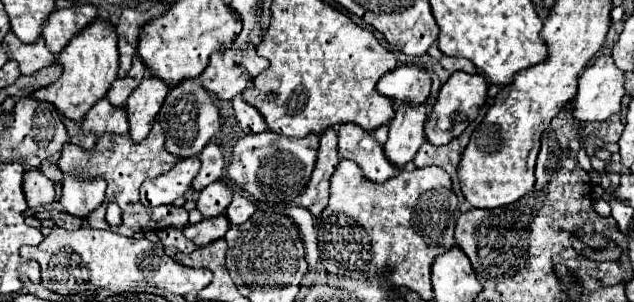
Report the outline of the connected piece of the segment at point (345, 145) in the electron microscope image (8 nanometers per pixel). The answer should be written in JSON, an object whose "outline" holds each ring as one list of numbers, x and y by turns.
{"outline":[[353,124,339,126,337,138,339,138,337,144,339,158,353,160,361,168,363,176,369,178,371,182,385,182,387,178,401,172,393,164,389,164,383,146,373,138,373,134,361,130,359,126]]}

